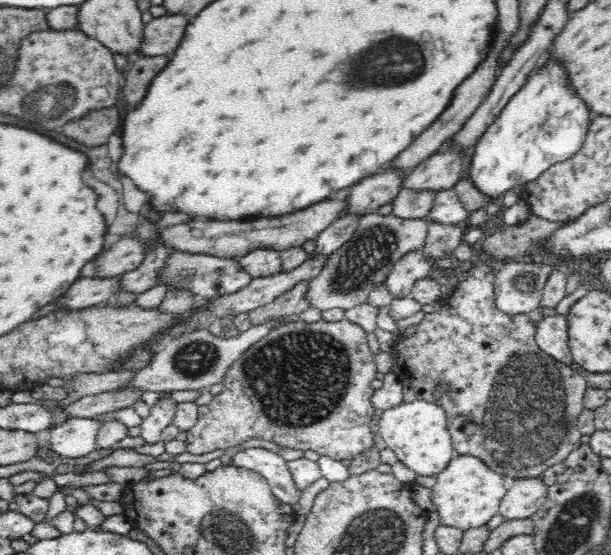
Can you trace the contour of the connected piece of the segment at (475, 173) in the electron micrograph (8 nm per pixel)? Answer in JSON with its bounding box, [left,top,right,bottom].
[465,63,590,202]

